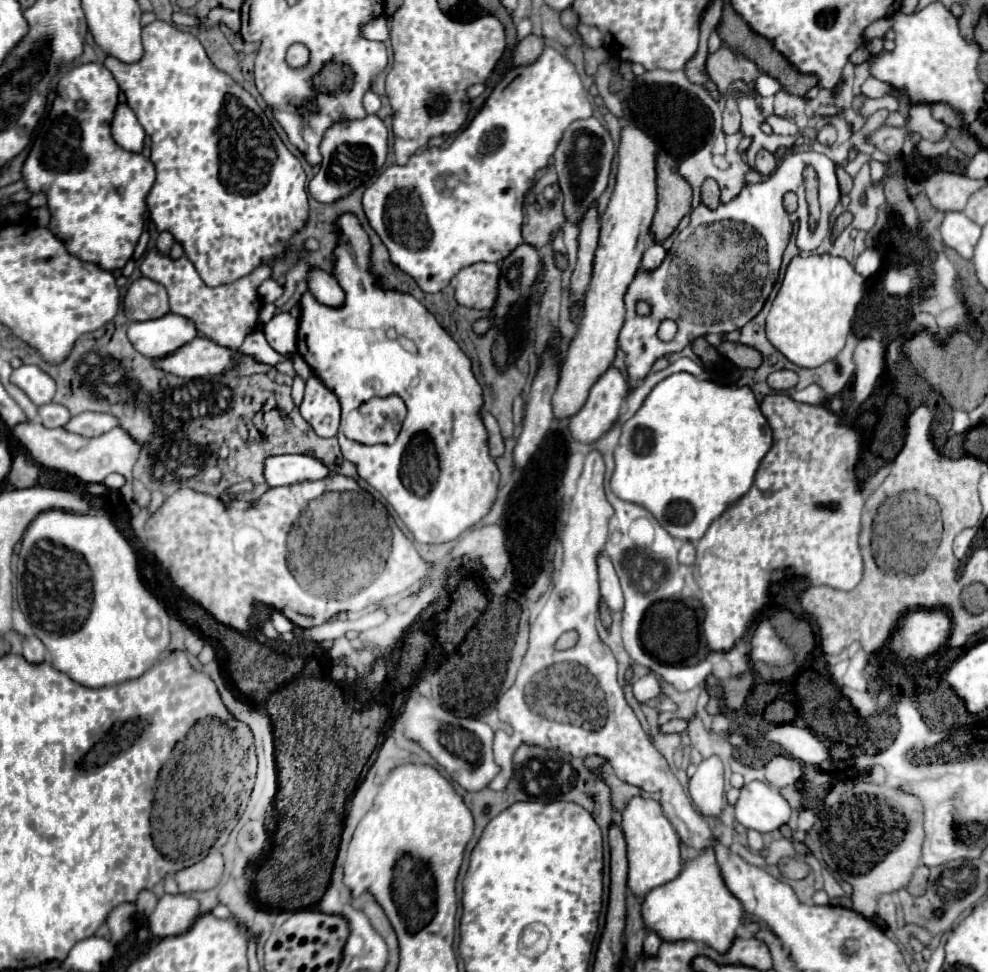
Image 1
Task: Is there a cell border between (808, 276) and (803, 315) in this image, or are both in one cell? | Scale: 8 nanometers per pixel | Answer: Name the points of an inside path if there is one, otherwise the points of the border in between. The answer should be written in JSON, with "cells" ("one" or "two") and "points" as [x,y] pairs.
{"cells":"one","points":[[806,296]]}

